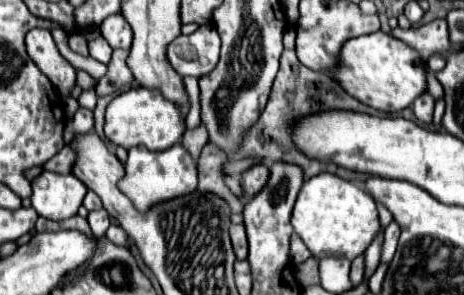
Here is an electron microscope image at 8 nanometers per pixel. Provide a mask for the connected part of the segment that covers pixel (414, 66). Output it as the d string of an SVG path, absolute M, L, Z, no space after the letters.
M380 30L350 38L342 46L342 64L338 64L334 72L328 72L328 76L362 104L380 112L400 112L426 90L426 68L416 50Z

